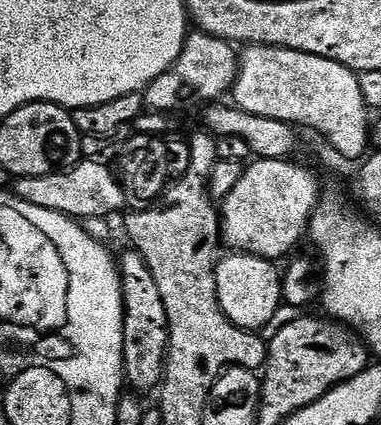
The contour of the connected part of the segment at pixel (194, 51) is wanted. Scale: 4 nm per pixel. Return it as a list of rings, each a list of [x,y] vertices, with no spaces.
[[[191,33],[174,66],[168,68],[168,72],[164,72],[151,86],[146,87],[145,105],[154,112],[171,112],[170,110],[186,110],[189,106],[201,107],[203,104],[217,103],[221,99],[218,97],[225,90],[227,93],[238,79],[239,65],[239,51],[231,43],[211,34]]]

